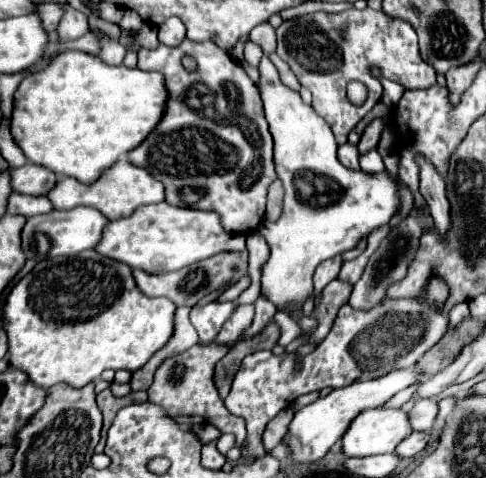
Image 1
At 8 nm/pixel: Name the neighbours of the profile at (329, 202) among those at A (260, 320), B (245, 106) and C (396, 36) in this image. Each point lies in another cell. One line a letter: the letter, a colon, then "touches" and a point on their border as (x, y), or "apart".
A: touches (270, 301)
B: touches (268, 128)
C: touches (326, 122)

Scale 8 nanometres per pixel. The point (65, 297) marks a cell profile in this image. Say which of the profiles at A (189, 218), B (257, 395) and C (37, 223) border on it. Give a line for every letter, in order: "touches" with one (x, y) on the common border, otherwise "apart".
A: touches (114, 259)
B: apart
C: touches (66, 257)

